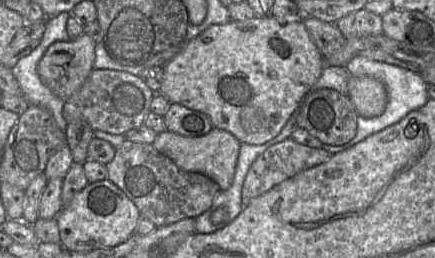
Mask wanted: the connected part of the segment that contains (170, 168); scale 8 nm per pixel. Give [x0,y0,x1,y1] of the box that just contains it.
[106,140,220,227]

